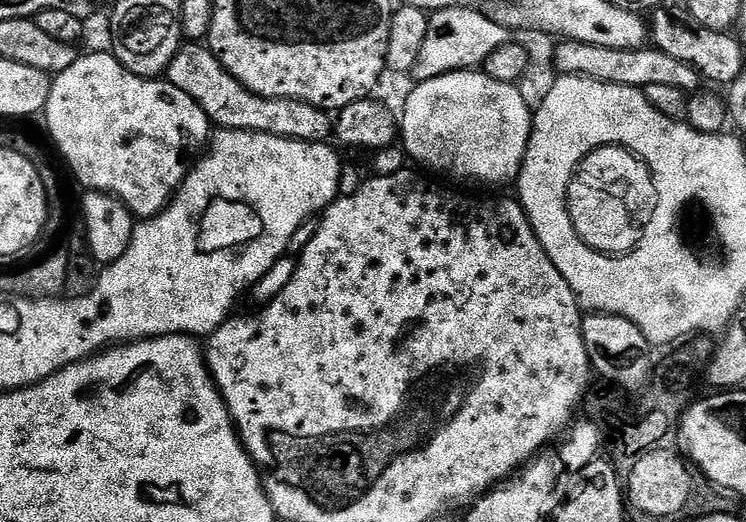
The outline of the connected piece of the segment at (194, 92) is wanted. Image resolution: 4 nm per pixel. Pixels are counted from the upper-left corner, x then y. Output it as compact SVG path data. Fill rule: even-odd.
M188 42L181 46L170 62L166 79L168 83L178 86L182 94L190 94L190 98L202 106L209 120L220 130L261 132L287 140L324 142L329 139L334 128L329 113L323 108L315 108L301 100L283 100L251 92L245 84L238 82L238 78L225 70L211 48L200 42Z

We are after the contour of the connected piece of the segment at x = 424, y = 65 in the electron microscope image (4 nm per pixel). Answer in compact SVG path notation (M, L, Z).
M479 7L443 8L431 17L426 42L410 70L417 81L433 80L451 72L467 72L479 69L502 46L510 43L509 29L494 22Z

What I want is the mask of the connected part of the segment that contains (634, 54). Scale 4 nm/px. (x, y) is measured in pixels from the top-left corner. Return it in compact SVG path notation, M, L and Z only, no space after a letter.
M561 39L553 54L557 73L560 76L584 76L598 82L617 83L643 90L646 86L674 86L692 94L701 87L702 77L689 64L672 58L655 46L645 46L634 50L610 50L610 46L590 46L586 42Z

